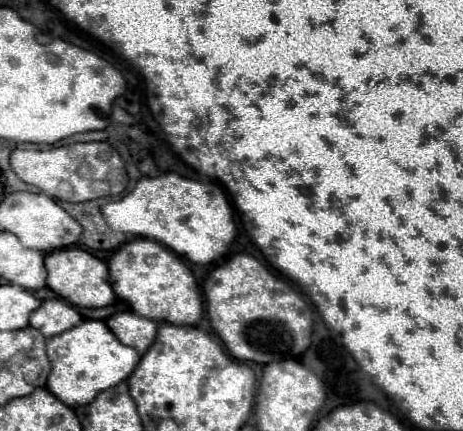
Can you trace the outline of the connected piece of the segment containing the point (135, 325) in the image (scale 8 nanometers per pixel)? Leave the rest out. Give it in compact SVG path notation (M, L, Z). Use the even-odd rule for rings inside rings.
M132 311L114 313L112 317L106 319L106 325L116 335L116 339L120 339L120 343L134 347L140 355L152 345L158 331L156 321L144 319Z

